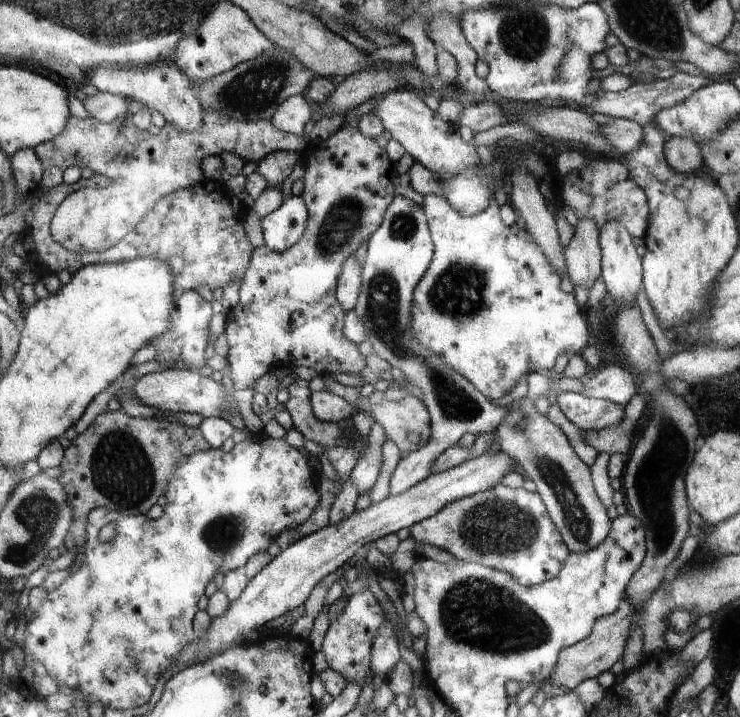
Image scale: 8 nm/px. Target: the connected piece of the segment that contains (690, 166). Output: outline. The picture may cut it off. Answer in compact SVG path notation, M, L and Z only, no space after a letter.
M670 136L666 140L668 164L676 172L690 173L702 166L702 154L693 136Z

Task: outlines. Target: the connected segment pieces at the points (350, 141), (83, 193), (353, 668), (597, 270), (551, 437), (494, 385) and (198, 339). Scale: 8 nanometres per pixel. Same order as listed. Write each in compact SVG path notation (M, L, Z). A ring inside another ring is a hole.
M350 108L350 110L346 112L343 126L334 132L334 134L331 134L326 138L326 140L317 141L314 152L306 157L307 165L303 176L304 188L303 193L301 194L309 216L306 232L304 232L302 238L300 238L295 245L282 250L280 254L269 253L269 250L267 250L265 246L256 247L251 262L248 264L247 272L244 272L244 276L242 276L242 283L239 289L239 303L226 312L225 333L229 346L227 359L230 364L231 379L233 380L235 390L240 390L240 388L250 388L258 378L275 367L289 367L294 370L297 366L306 366L306 368L316 370L318 375L335 375L338 373L358 374L360 373L360 370L366 366L362 354L358 352L358 346L354 346L354 342L350 342L350 340L346 340L346 336L342 336L344 310L336 296L336 287L339 284L339 276L343 272L344 260L347 260L352 256L352 254L355 254L360 244L362 244L364 240L370 239L370 236L374 235L375 232L379 230L379 227L382 226L387 208L390 206L390 202L394 202L395 200L392 178L398 174L397 171L394 170L392 162L388 160L386 150L382 150L382 148L380 148L372 138L368 138L368 136L364 136L364 134L360 132L360 128L358 128L359 118L355 117L355 110L356 108L354 108L354 110Z
M203 108L202 118L204 126L200 130L182 132L167 122L158 134L152 134L136 128L129 112L120 114L109 123L92 117L80 119L68 116L64 133L35 148L41 164L48 168L91 168L102 173L108 179L108 185L103 189L80 188L59 204L50 223L55 241L70 252L79 254L108 250L138 226L156 201L170 192L192 188L206 180L201 166L204 158L220 157L227 152L238 154L245 162L258 164L272 152L280 150L301 155L301 150L310 141L309 138L276 130L271 120L230 120L224 113L214 112L212 108Z
M364 590L364 592L356 592L349 596L340 616L329 624L322 643L321 650L324 652L329 668L336 670L347 682L356 682L362 687L366 686L374 676L371 671L372 644L382 624L384 624L384 611L377 604L372 591Z
M578 220L574 236L564 247L566 279L570 286L577 284L589 290L601 276L599 229L594 220Z
M521 399L507 407L512 408L510 414L494 432L501 451L512 456L518 464L518 469L536 484L536 490L543 497L551 519L563 533L568 550L588 552L596 548L610 534L612 521L596 495L590 477L590 467L576 455L562 430L554 425L547 415L538 412L535 404Z
M426 195L421 203L422 210L426 216L427 225L431 234L432 242L434 242L434 258L430 262L430 266L426 274L420 278L414 294L412 294L412 320L410 320L410 330L416 336L416 340L428 348L430 352L434 352L436 356L440 356L440 360L444 360L448 366L452 366L456 372L459 372L466 380L471 381L473 385L483 395L491 401L500 400L506 396L524 376L528 376L531 372L539 372L540 370L552 370L554 362L560 354L571 355L578 354L586 342L588 342L588 326L586 320L582 318L576 300L574 300L574 293L566 294L560 288L560 272L556 272L556 268L552 266L552 262L544 256L543 249L540 248L535 238L525 228L519 228L518 225L506 225L500 216L501 207L498 205L496 198L492 196L491 204L480 214L474 216L462 216L456 212L444 196Z
M186 290L181 293L180 298L176 300L176 308L171 310L170 328L168 332L164 332L162 336L158 336L156 340L152 340L151 345L156 350L155 360L160 362L162 369L190 369L198 371L204 362L206 362L206 356L204 356L204 348L206 348L206 334L208 334L208 322L212 318L212 306L210 302L206 302L206 299L196 290Z

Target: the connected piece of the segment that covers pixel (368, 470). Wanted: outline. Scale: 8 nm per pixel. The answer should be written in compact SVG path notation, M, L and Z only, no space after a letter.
M374 422L368 439L368 453L359 458L358 466L352 470L349 476L349 480L356 486L360 494L370 493L372 486L378 480L382 467L382 444L386 440L382 425Z

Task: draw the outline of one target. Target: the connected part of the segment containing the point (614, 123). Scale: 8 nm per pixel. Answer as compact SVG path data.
M622 117L610 118L608 123L600 124L600 132L604 140L624 156L636 150L644 136L642 127L637 122Z

